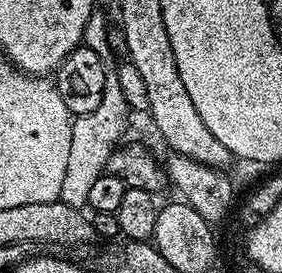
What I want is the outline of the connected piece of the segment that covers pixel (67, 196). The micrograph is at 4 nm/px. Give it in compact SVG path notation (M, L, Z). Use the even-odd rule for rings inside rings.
M106 65L103 101L99 103L99 108L95 108L95 112L78 114L73 120L71 153L67 156L67 169L63 175L63 188L59 199L63 204L78 208L88 207L87 195L95 185L95 180L99 180L99 176L106 173L106 166L113 151L122 145L125 129L129 126L129 117L131 111L123 92L119 89L117 66Z

